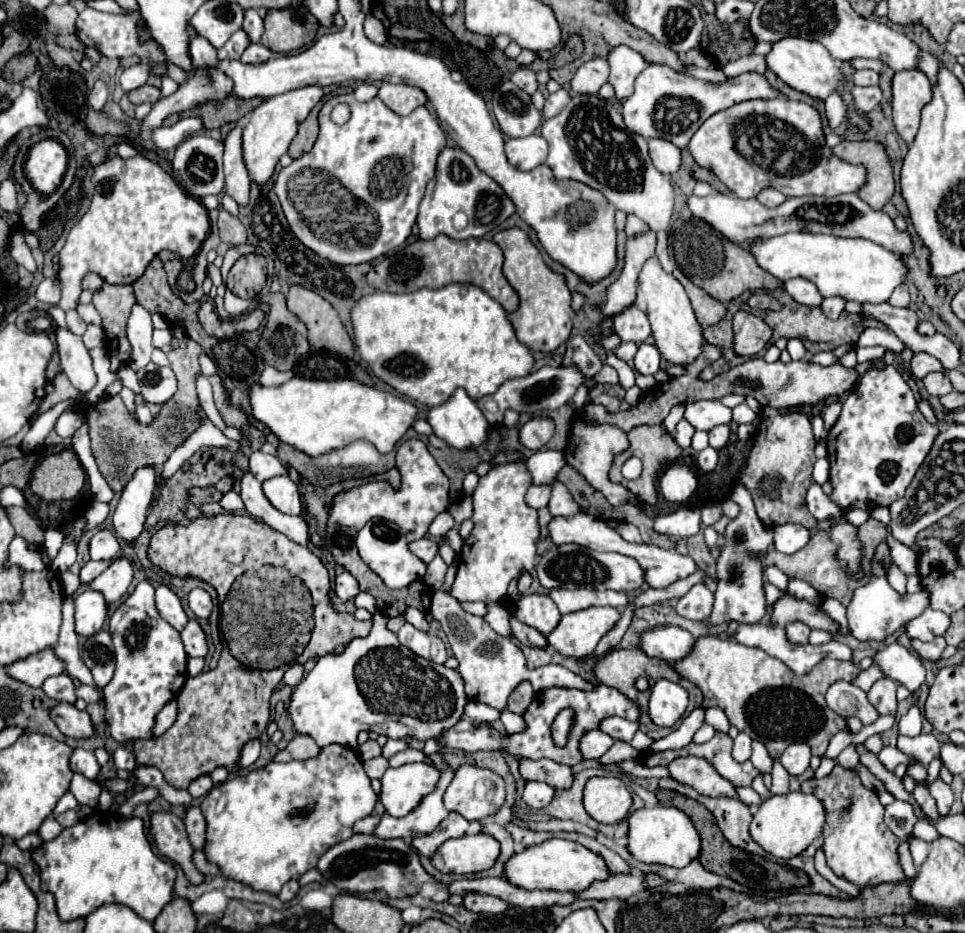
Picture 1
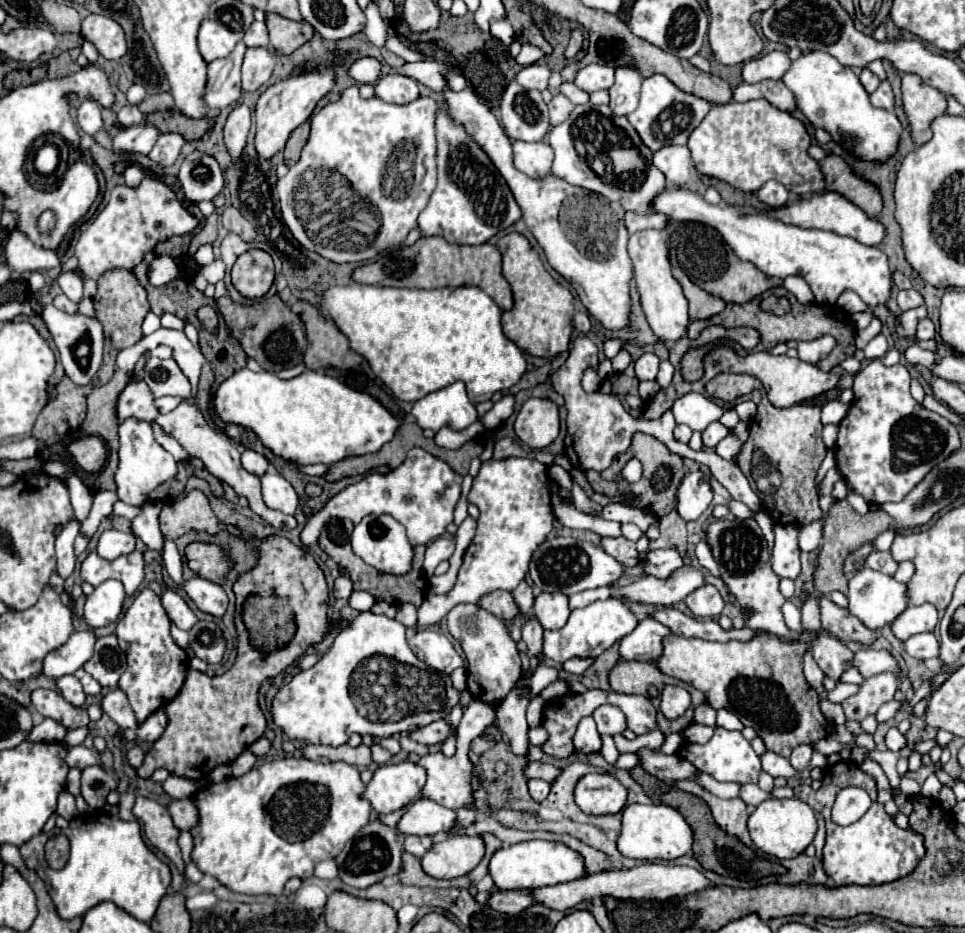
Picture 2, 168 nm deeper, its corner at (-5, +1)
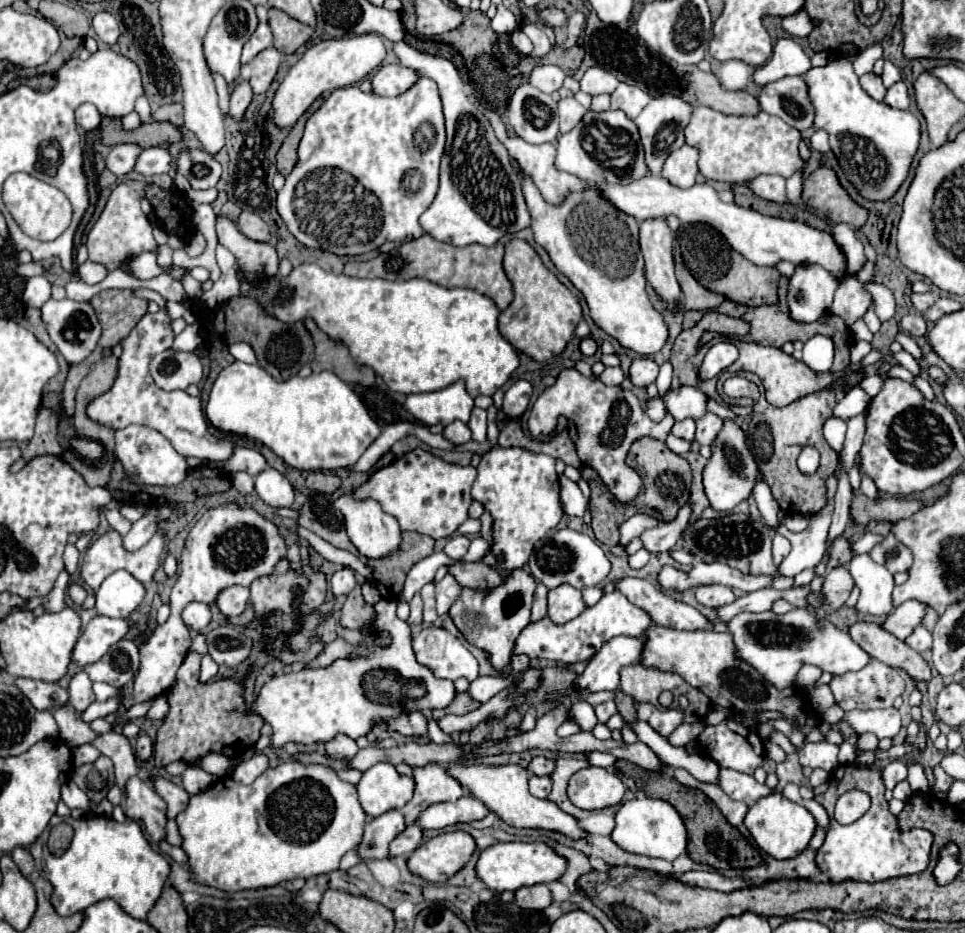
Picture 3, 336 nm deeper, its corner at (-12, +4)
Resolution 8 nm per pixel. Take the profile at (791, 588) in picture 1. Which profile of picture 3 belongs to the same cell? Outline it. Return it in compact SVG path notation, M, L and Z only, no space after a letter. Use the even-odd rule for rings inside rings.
M773 535L773 561L781 563L781 559L785 559L785 555L789 555L789 541L783 535Z

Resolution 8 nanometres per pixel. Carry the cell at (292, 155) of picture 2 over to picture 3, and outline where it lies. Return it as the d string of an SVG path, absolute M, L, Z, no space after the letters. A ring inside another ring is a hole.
M317 103L307 109L307 113L291 127L289 135L285 137L283 145L279 147L279 151L277 151L277 171L279 171L281 175L289 175L289 173L293 171L293 167L295 167L295 163L297 163L297 145L299 145L299 141L301 141L303 127L305 127L307 119L311 117L311 113L315 111L315 107L317 107Z

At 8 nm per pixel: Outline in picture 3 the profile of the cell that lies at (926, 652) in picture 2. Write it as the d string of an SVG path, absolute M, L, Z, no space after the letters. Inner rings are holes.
M917 627L907 639L905 639L905 643L911 647L911 649L915 649L915 651L919 651L919 653L923 653L923 651L927 651L929 647L931 647L931 633L925 629L925 627Z

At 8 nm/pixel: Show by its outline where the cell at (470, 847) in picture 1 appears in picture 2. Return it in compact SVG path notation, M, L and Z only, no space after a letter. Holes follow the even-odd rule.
M448 836L422 856L422 868L434 878L458 878L472 872L484 852L482 836Z

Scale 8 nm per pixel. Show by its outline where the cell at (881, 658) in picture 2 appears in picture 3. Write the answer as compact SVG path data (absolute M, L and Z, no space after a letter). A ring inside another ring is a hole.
M791 609L785 615L775 615L773 611L739 613L727 623L727 631L733 635L735 657L757 669L761 677L777 689L797 686L797 673L805 663L841 675L847 671L859 671L871 659L847 631L829 623L825 615L807 609Z

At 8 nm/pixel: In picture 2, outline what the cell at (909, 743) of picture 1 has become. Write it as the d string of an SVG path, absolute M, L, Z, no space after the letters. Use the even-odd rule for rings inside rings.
M890 728L888 730L888 734L886 734L886 746L888 746L888 750L892 750L892 752L898 752L900 748L904 748L906 746L906 736L904 734L900 734L898 732L898 728Z

